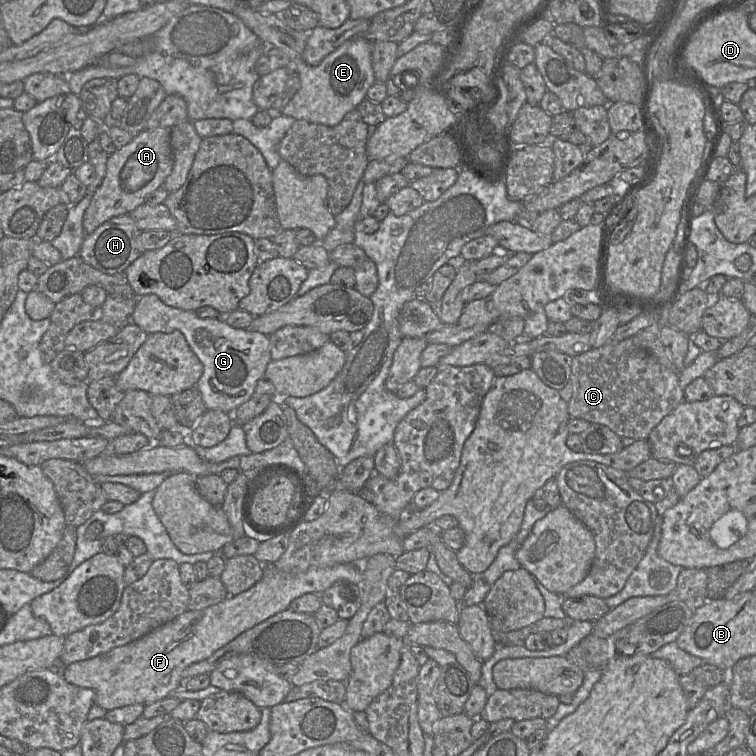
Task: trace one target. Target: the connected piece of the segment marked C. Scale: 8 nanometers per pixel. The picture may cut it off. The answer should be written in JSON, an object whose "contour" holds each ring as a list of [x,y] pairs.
{"contour":[[[632,337],[591,348],[572,357],[572,396],[568,402],[568,413],[570,417],[605,425],[620,437],[646,440],[652,429],[684,401],[684,390],[679,385],[678,375],[678,372],[664,367],[646,350],[636,346]]]}

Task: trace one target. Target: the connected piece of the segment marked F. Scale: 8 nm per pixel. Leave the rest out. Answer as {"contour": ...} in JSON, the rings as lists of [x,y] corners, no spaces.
{"contour":[[[260,562],[263,576],[252,587],[202,610],[187,610],[174,620],[145,636],[90,659],[61,668],[64,679],[95,692],[94,704],[113,710],[133,704],[150,704],[168,697],[182,687],[182,672],[191,664],[205,660],[244,631],[290,607],[291,602],[308,593],[321,595],[339,580],[361,584],[364,565],[336,564],[311,567],[305,572],[287,574],[274,563]]]}

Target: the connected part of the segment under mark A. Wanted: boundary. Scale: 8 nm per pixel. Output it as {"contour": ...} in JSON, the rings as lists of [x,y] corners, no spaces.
{"contour":[[[161,127],[146,129],[109,155],[106,174],[101,184],[92,191],[89,206],[83,216],[86,235],[111,218],[129,214],[141,204],[146,204],[146,197],[163,186],[173,167],[170,130]]]}

